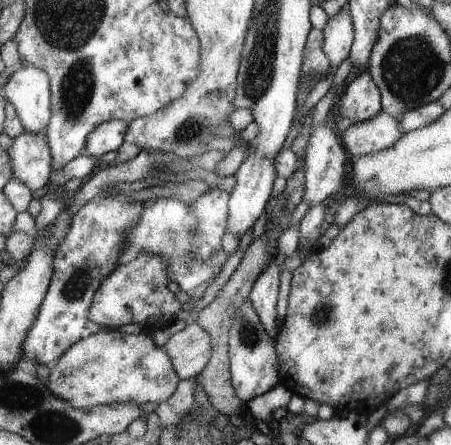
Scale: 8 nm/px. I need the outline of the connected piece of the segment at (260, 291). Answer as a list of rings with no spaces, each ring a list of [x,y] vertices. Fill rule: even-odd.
[[[276,259],[273,260],[270,267],[261,271],[262,275],[258,277],[249,297],[259,313],[261,322],[274,339],[280,331],[278,325],[276,325],[276,321],[279,321],[276,303],[278,303],[278,297],[280,297],[278,289],[280,289],[280,275],[283,271],[280,263]]]

